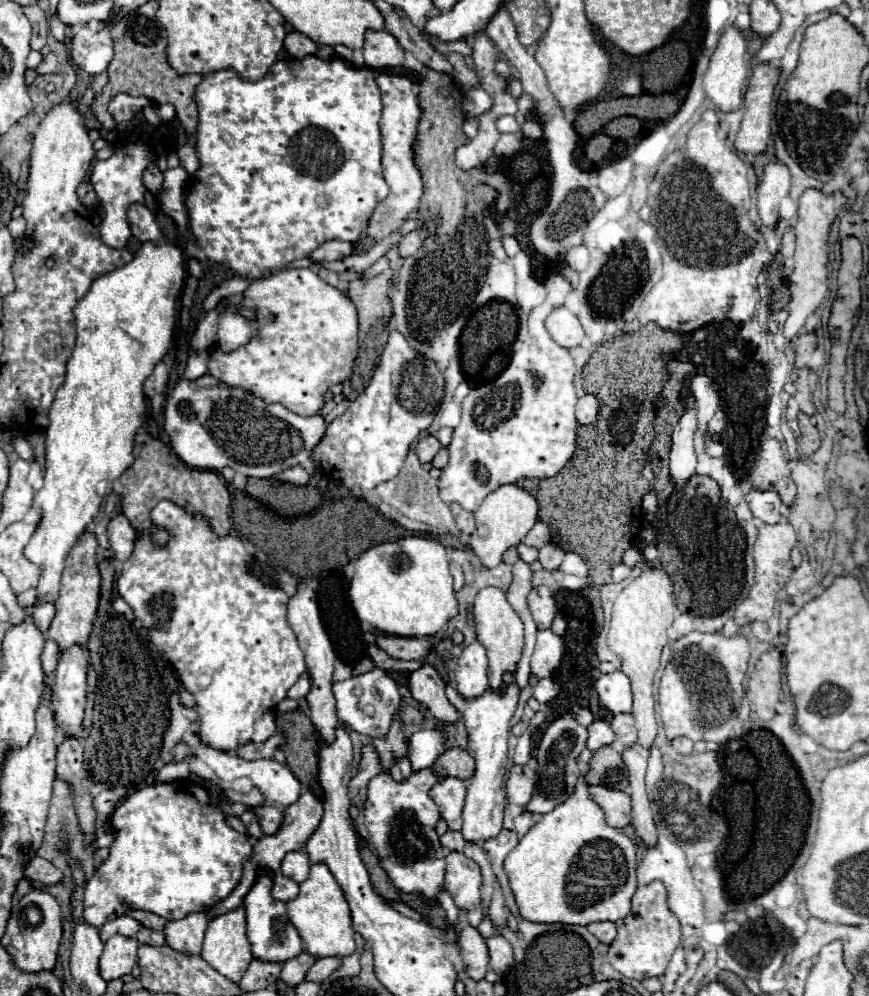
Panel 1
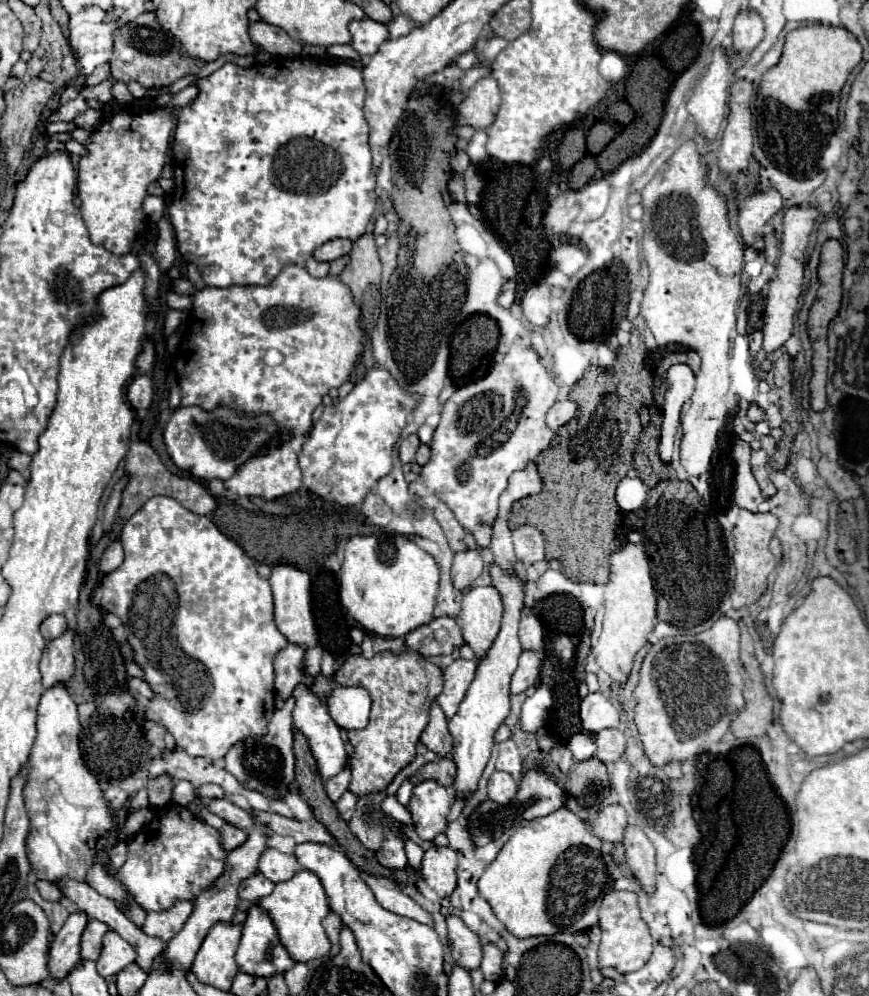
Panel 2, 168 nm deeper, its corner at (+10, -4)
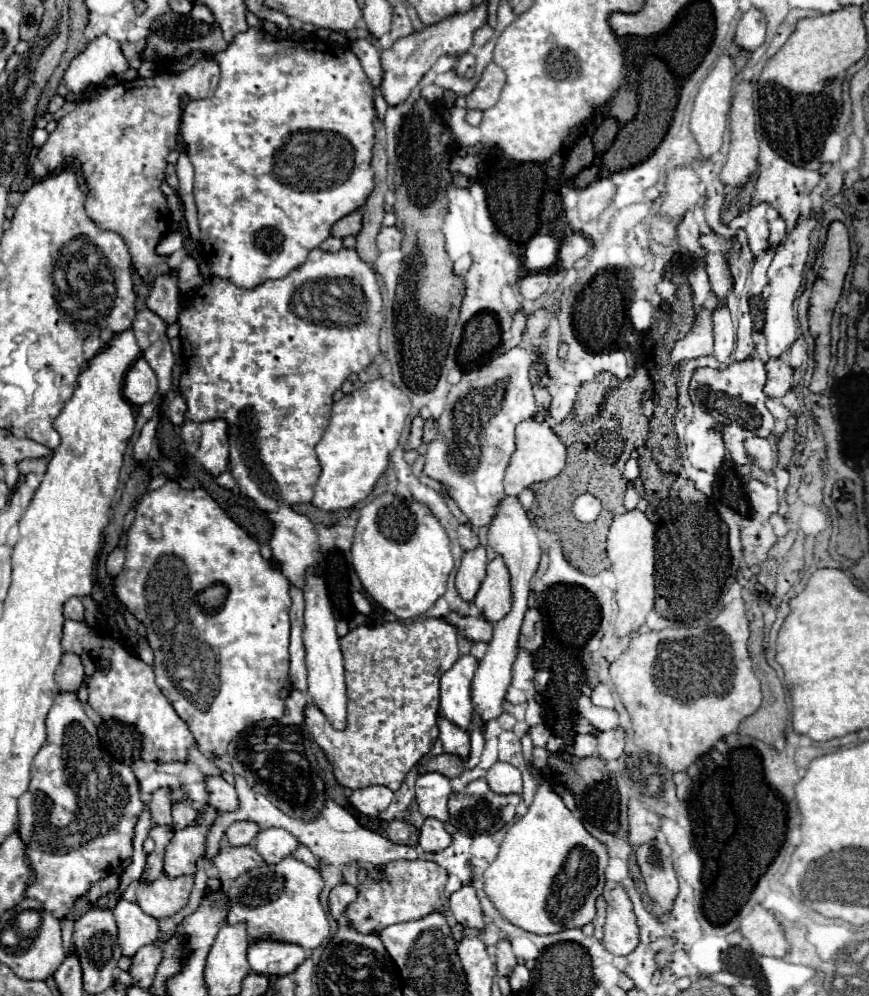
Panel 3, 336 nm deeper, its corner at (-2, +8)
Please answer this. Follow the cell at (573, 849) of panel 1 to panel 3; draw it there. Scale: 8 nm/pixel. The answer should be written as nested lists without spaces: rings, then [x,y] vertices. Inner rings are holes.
[[[544,782],[538,788],[528,812],[518,818],[506,832],[496,860],[486,868],[484,892],[504,920],[526,932],[554,934],[564,928],[582,928],[592,922],[596,914],[594,902],[604,888],[606,864],[606,848],[586,832],[582,822],[574,818],[574,814],[564,806],[562,798],[550,790],[548,782]]]

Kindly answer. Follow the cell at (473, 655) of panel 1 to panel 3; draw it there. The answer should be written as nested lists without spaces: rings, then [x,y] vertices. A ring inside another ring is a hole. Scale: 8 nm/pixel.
[[[462,656],[440,680],[440,710],[438,714],[456,724],[462,730],[472,726],[474,704],[472,704],[472,678],[476,672],[476,658]]]

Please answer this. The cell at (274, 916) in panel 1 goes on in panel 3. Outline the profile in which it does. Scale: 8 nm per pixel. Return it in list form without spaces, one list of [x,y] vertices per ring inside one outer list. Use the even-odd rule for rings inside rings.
[[[256,942],[248,946],[250,970],[264,976],[286,976],[294,972],[306,958],[308,952],[296,944]]]

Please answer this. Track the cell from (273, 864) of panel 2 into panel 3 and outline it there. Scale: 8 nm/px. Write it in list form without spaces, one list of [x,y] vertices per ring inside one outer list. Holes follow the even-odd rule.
[[[266,828],[256,836],[254,848],[256,852],[260,852],[260,856],[264,856],[264,860],[268,864],[276,864],[282,858],[290,856],[298,846],[298,840],[290,834],[284,832],[282,828]]]

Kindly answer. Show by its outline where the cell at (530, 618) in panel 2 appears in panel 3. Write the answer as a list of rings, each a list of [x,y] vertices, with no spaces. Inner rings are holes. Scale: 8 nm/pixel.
[[[536,608],[528,610],[524,616],[524,624],[520,630],[520,648],[534,652],[544,642],[544,630],[542,630],[542,616]]]

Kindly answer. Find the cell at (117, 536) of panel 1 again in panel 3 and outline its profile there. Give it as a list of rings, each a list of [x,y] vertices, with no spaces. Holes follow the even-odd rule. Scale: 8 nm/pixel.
[[[116,548],[106,560],[106,570],[110,576],[118,576],[122,568],[124,568],[124,552],[120,548]]]

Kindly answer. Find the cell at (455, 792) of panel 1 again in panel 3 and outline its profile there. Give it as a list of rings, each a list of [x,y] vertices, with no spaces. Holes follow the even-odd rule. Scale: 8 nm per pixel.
[[[428,772],[416,780],[416,800],[422,816],[448,820],[448,798],[452,794],[450,780],[438,772]]]

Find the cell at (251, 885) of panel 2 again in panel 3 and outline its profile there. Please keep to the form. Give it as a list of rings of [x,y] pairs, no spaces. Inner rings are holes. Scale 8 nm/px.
[[[222,846],[214,856],[214,864],[222,880],[234,880],[242,872],[248,872],[250,868],[266,866],[262,856],[252,846],[238,846],[238,848]]]

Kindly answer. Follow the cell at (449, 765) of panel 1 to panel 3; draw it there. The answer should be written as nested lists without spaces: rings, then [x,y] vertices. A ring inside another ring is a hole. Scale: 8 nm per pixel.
[[[440,754],[440,756],[434,756],[428,766],[426,766],[430,772],[440,772],[442,776],[446,778],[454,778],[454,776],[460,776],[462,770],[464,770],[464,760],[458,758],[458,756],[452,756],[452,754]]]

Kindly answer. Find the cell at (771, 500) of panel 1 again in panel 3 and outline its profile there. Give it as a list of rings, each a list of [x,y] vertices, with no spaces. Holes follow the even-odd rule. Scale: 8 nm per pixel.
[[[752,356],[750,360],[734,362],[724,368],[698,368],[694,370],[688,386],[688,394],[694,402],[700,402],[718,424],[722,424],[722,436],[724,446],[730,454],[730,458],[736,464],[752,464],[748,454],[744,452],[744,440],[750,436],[762,436],[766,438],[774,426],[772,414],[766,410],[766,394],[762,392],[766,382],[766,370],[764,362],[758,356]]]

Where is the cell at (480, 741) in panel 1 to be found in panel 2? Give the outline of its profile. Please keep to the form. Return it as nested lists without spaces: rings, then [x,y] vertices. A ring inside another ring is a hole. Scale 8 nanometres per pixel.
[[[498,566],[490,568],[494,588],[500,592],[504,602],[504,620],[502,630],[498,638],[494,640],[488,654],[478,662],[476,678],[472,686],[466,692],[464,702],[460,704],[458,712],[450,718],[450,734],[454,738],[452,758],[458,766],[458,774],[454,780],[454,792],[456,798],[470,798],[478,790],[478,780],[490,760],[490,752],[494,746],[494,734],[498,726],[506,720],[510,714],[510,678],[516,670],[518,658],[522,654],[522,646],[518,640],[518,622],[520,622],[520,610],[524,606],[524,584],[518,580],[518,576],[506,576]]]

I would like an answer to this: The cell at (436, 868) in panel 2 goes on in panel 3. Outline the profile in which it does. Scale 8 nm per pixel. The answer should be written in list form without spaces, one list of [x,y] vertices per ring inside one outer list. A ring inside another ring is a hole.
[[[426,818],[422,828],[420,828],[420,838],[418,838],[418,844],[424,852],[436,852],[436,850],[442,850],[450,844],[452,836],[444,830],[444,824],[440,820],[432,820],[432,818]]]

